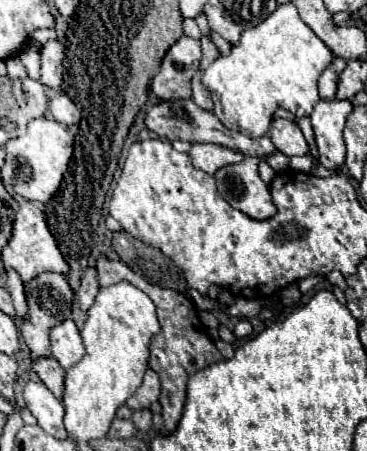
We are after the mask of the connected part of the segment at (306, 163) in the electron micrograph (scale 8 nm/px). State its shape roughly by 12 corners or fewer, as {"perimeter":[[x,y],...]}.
{"perimeter":[[310,152],[302,157],[293,157],[292,170],[309,173],[313,166]]}

